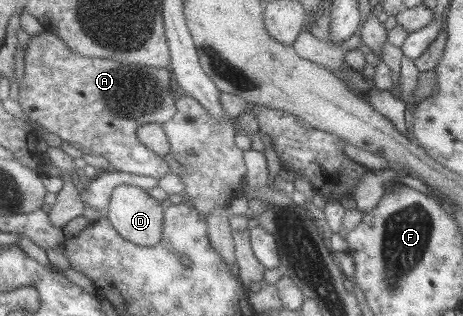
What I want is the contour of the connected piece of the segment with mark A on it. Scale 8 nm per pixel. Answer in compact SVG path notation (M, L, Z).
M44 31L30 36L24 58L24 75L17 104L32 121L57 134L63 141L79 148L90 148L92 153L104 156L115 171L160 180L170 173L163 155L156 154L137 137L137 128L146 123L162 123L176 113L179 90L169 68L142 67L102 58L88 58L68 49L58 35Z

